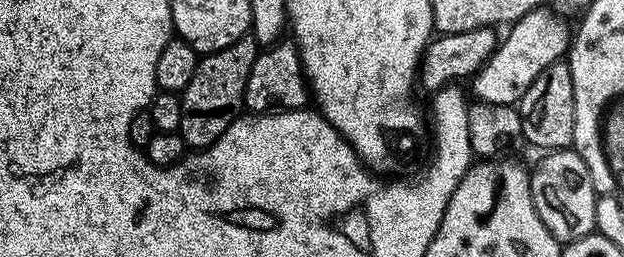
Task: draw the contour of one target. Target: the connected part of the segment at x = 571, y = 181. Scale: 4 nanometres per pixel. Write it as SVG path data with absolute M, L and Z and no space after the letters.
M573 148L557 149L547 153L538 162L538 167L533 167L530 175L530 187L532 188L532 200L536 204L536 212L540 212L540 220L549 230L561 232L561 230L578 230L574 232L590 232L595 229L596 204L598 198L594 193L592 176L588 176L588 168L584 168L584 160L580 160L578 153Z

